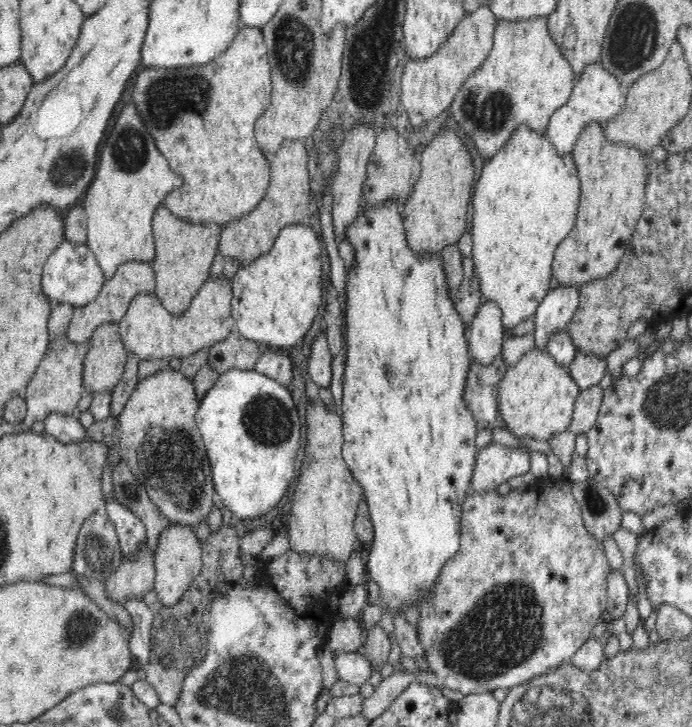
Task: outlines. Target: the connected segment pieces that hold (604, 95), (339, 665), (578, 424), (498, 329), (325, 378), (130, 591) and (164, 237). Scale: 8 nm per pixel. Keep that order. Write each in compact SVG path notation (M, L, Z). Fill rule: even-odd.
M594 59L593 62L585 64L576 80L576 84L569 95L568 102L553 111L550 117L546 135L551 139L551 143L555 146L558 153L564 150L572 151L576 136L582 132L580 126L584 126L584 122L589 122L592 119L600 122L600 125L612 118L625 104L627 97L626 90L620 85L620 80L616 79L615 73L607 70L606 66L600 59Z
M342 651L335 653L335 665L340 680L358 687L369 680L372 674L372 664L356 651Z
M592 383L580 390L574 404L573 420L569 430L575 435L587 434L596 423L602 401L603 392L599 383Z
M484 298L481 301L481 306L472 318L466 335L472 361L490 364L501 354L501 346L506 334L503 313L495 300Z
M322 330L312 344L312 354L308 363L308 376L318 388L328 388L332 384L332 360L326 331Z
M146 542L137 544L131 555L121 556L121 566L110 574L105 582L105 591L114 602L123 604L126 598L142 598L149 590L153 590L155 583L155 557Z
M162 204L152 216L155 242L153 269L155 272L155 294L170 314L180 314L188 308L193 296L209 278L210 266L219 249L221 227L216 222L198 224L180 219Z

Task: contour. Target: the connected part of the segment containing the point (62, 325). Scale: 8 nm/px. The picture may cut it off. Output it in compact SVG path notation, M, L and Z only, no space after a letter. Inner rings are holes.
M67 303L52 306L48 320L48 351L45 352L45 356L33 371L27 388L23 390L28 416L24 420L26 426L22 426L22 430L30 428L30 424L33 425L36 421L44 421L46 417L55 413L72 415L72 410L76 408L78 400L82 398L82 392L84 392L83 362L89 351L90 343L74 344L67 337L74 309Z

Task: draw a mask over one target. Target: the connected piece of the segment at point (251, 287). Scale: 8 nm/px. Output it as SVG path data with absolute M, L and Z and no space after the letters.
M300 223L284 226L277 234L273 246L265 254L256 255L242 263L234 278L232 286L232 317L235 330L247 340L269 345L276 350L290 351L292 346L302 342L320 312L322 306L322 242L311 227Z

